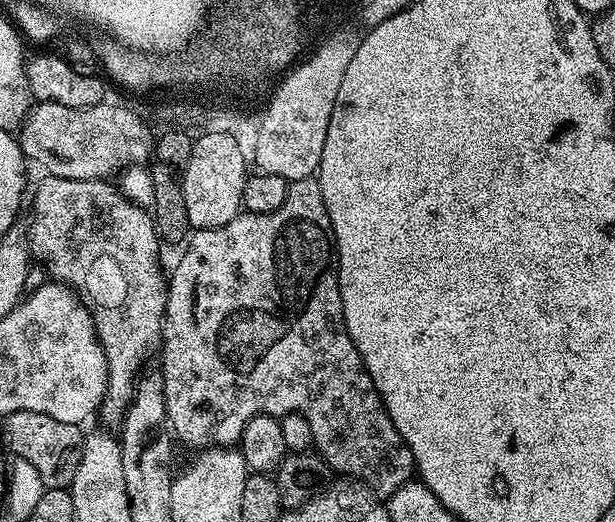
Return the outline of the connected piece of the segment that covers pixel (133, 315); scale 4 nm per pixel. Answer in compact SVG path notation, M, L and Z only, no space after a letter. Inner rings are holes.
M51 176L43 180L45 182L32 198L32 223L26 226L28 249L35 261L37 258L44 262L55 281L63 282L76 292L92 314L96 335L108 361L108 382L104 385L98 414L108 422L119 424L136 394L137 381L145 369L144 361L160 349L168 299L166 274L160 271L160 234L153 215L124 197L111 181L98 178L66 180Z

